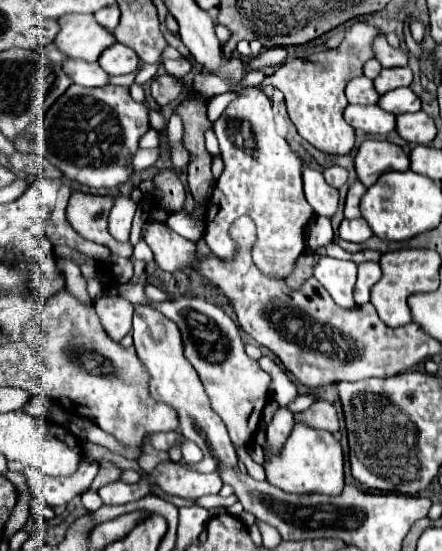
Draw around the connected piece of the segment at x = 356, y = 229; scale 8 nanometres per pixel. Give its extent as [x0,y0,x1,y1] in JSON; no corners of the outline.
[338,218,372,242]

